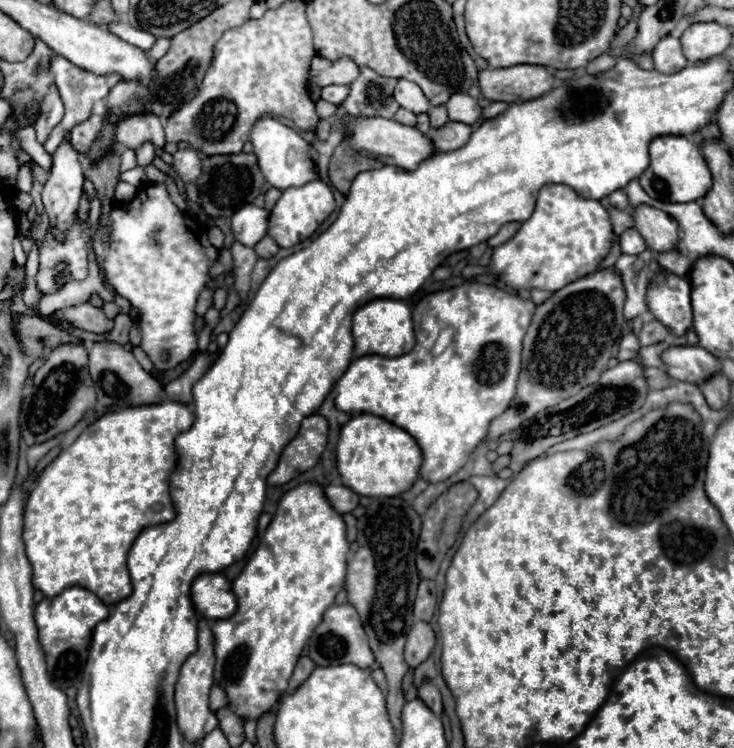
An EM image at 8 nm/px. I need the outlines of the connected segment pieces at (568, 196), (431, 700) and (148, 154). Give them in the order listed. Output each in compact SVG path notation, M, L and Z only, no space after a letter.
M547 184L539 190L537 206L535 206L535 212L531 214L531 218L521 224L521 228L517 230L517 234L511 240L493 248L489 268L499 282L503 282L505 286L509 286L515 292L533 290L533 288L555 292L555 290L567 286L569 282L575 282L575 280L595 272L597 266L601 264L601 260L609 254L611 244L613 244L611 218L609 218L607 208L599 200L583 200L569 186Z
M423 682L423 684L421 684L421 688L419 688L419 698L427 704L427 708L429 708L431 712L435 712L437 716L441 716L441 714L443 714L441 694L439 694L439 690L437 690L437 686L435 686L435 684L431 684L431 682Z
M145 142L145 144L141 144L141 146L137 148L137 164L139 164L139 166L151 164L153 156L155 156L155 146L153 146L151 142Z

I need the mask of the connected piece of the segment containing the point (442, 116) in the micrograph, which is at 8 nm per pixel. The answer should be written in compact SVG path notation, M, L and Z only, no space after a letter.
M431 106L429 118L431 118L431 128L441 128L449 120L445 106Z

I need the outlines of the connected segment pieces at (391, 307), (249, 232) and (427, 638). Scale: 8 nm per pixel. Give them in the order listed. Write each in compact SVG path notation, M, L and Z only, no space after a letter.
M393 298L371 300L363 308L359 308L353 316L353 338L355 338L355 356L379 354L395 358L411 352L415 346L411 308L403 300Z
M247 204L245 208L237 210L231 216L235 240L239 240L245 246L255 246L267 234L267 218L269 212L255 204Z
M417 622L407 636L405 662L411 668L417 668L421 662L425 662L429 658L433 646L435 646L435 634L433 634L431 626L425 622Z

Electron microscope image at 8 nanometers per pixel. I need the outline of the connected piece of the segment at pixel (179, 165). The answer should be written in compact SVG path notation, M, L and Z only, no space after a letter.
M193 148L187 150L177 150L173 154L173 170L177 172L177 176L187 184L187 182L197 182L197 178L201 176L201 158Z

